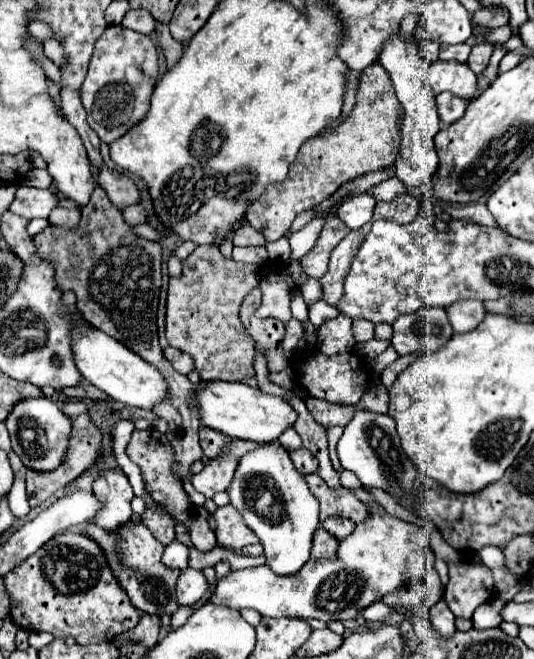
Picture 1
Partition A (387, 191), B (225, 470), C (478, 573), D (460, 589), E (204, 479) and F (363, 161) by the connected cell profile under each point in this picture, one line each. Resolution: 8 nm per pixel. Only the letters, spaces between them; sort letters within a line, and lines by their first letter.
A
B E
C D
F

